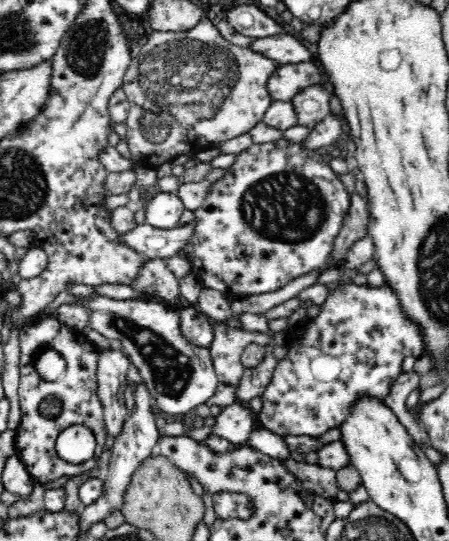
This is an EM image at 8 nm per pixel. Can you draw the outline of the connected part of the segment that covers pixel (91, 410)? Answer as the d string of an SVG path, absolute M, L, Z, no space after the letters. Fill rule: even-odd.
M55 314L31 318L19 330L20 381L18 388L21 422L16 428L16 455L23 461L27 472L39 484L53 482L61 476L77 476L95 468L96 457L81 464L63 460L55 450L57 436L75 424L87 426L96 438L96 454L107 449L105 446L106 426L103 405L98 397L97 367L100 348L83 334L60 324ZM46 349L59 351L65 359L66 370L55 382L45 382L36 371L34 361Z

